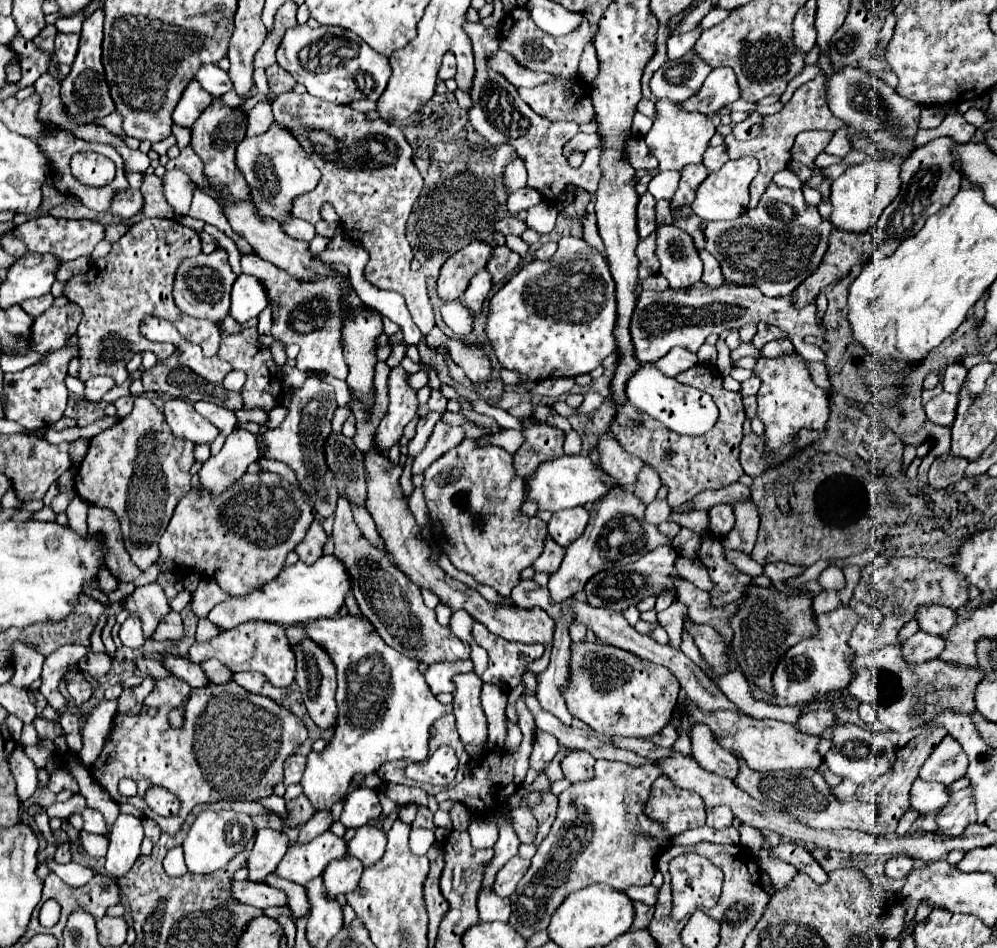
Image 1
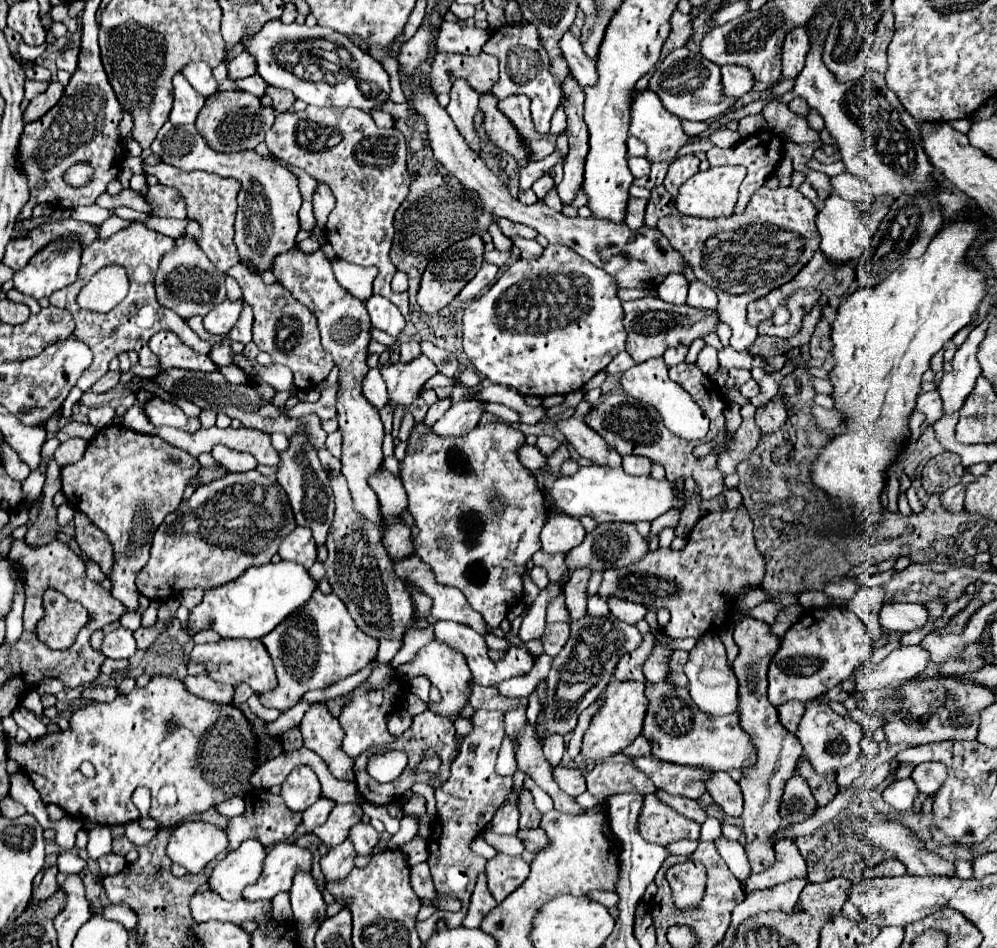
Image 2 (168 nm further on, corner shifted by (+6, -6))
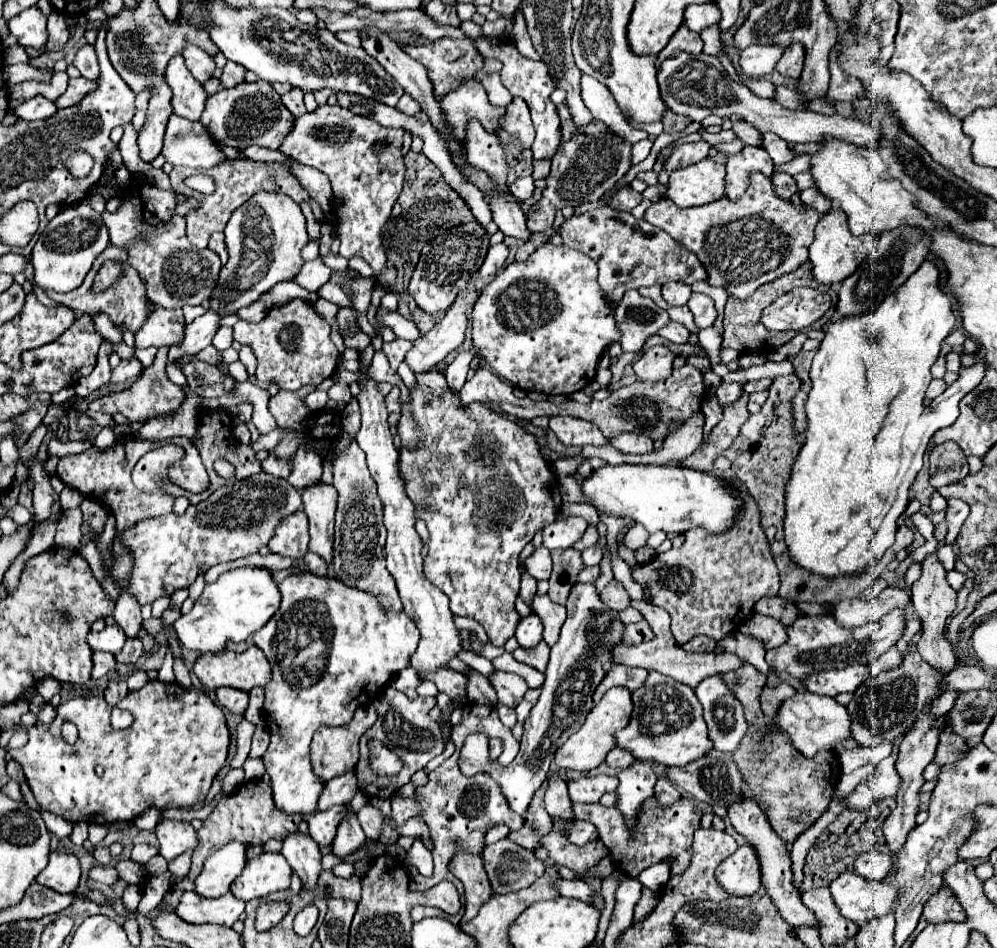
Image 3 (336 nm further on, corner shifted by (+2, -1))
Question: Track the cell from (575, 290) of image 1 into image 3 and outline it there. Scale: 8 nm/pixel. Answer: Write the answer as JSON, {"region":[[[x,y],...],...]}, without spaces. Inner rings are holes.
{"region":[[[544,245],[522,263],[510,263],[480,293],[472,309],[472,339],[476,353],[490,369],[514,387],[524,391],[540,391],[546,395],[572,395],[594,381],[600,355],[612,341],[620,339],[614,321],[614,305],[602,295],[598,285],[596,263],[566,247]]]}

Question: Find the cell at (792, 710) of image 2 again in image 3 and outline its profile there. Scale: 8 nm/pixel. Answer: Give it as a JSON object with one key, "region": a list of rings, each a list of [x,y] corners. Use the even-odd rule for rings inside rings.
{"region":[[[780,683],[778,687],[764,687],[762,689],[762,695],[760,695],[760,707],[762,707],[764,715],[776,719],[778,705],[784,699],[792,697],[792,695],[796,695],[796,689],[792,685],[788,685],[788,683]]]}

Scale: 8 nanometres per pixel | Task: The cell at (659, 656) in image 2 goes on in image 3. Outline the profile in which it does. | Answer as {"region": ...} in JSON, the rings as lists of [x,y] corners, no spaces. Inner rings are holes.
{"region":[[[632,601],[630,605],[634,609],[638,609],[644,615],[644,619],[650,623],[650,627],[654,631],[654,639],[648,643],[640,643],[640,645],[626,645],[624,641],[616,643],[614,649],[610,649],[612,663],[620,663],[620,665],[628,665],[628,667],[642,667],[648,671],[654,669],[680,683],[686,683],[692,689],[696,689],[696,685],[710,675],[724,673],[724,671],[736,671],[738,667],[744,665],[744,661],[734,653],[688,653],[688,651],[684,651],[670,633],[670,615],[664,609],[660,609],[656,605],[648,605],[644,601]]]}

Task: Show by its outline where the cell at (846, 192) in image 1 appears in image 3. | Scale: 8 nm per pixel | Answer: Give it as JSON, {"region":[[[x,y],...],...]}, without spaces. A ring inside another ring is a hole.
{"region":[[[830,211],[816,225],[816,239],[810,245],[808,257],[812,263],[814,279],[820,285],[834,285],[834,283],[842,283],[846,277],[850,277],[856,271],[856,267],[866,257],[866,251],[864,251],[862,239],[850,235],[846,215],[842,211]]]}

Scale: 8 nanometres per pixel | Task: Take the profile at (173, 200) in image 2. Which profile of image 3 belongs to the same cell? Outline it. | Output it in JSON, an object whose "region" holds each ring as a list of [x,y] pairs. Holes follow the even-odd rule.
{"region":[[[136,173],[130,175],[128,183],[110,179],[110,197],[120,199],[122,205],[116,213],[102,213],[102,219],[110,231],[110,243],[126,247],[130,265],[138,271],[146,285],[146,297],[160,307],[184,307],[184,305],[206,305],[220,273],[220,257],[208,249],[196,249],[186,237],[186,221],[174,213],[176,193],[164,191]]]}

